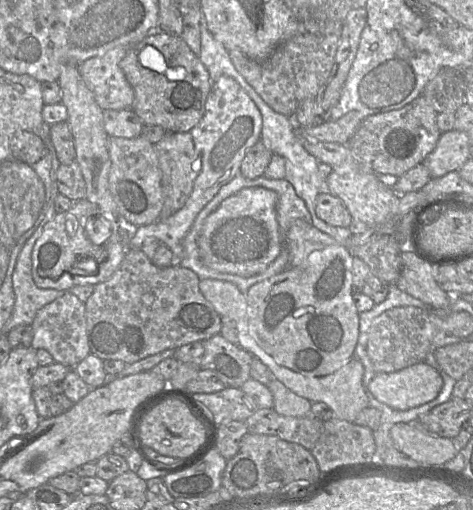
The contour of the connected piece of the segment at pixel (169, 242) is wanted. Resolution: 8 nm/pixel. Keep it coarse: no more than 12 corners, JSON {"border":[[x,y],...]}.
{"border":[[231,77],[213,83],[191,130],[200,163],[185,205],[138,226],[129,249],[160,241],[183,258],[204,206],[240,173],[262,115]]}

